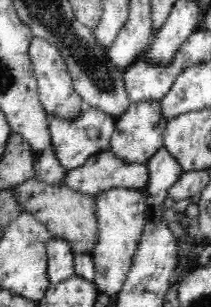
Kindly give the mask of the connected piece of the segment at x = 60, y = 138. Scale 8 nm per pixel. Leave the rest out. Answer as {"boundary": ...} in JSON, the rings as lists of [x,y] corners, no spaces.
{"boundary":[[[85,104],[83,105],[83,116],[79,116],[77,120],[63,120],[57,116],[49,116],[48,127],[50,128],[51,146],[54,148],[54,155],[67,171],[83,166],[93,155],[110,150],[110,140],[116,122],[116,118]]]}

